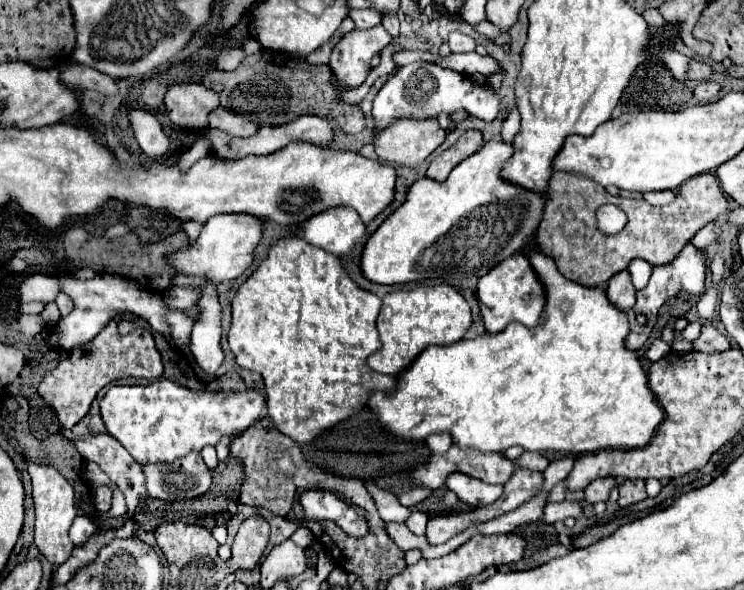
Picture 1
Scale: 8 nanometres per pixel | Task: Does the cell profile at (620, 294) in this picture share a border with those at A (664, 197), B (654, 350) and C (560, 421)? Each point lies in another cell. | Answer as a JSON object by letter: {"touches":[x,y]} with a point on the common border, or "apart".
{"A":"apart","B":"apart","C":{"touches":[611,302]}}

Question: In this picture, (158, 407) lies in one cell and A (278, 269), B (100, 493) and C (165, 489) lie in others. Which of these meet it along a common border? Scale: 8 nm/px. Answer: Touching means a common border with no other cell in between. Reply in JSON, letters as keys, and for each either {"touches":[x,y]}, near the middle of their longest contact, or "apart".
{"A":{"touches":[266,401]},"B":"apart","C":{"touches":[173,460]}}

